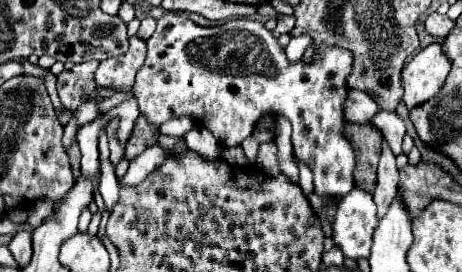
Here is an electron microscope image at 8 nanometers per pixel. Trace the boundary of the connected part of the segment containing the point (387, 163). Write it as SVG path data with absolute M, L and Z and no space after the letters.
M383 141L377 165L377 185L373 191L373 201L377 205L379 219L387 213L391 201L397 197L397 183L399 183L399 171L395 167L395 155L391 153L387 141Z

